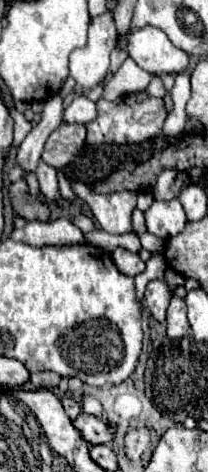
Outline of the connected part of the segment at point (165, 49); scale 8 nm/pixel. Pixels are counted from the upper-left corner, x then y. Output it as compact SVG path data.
M151 25L129 31L127 51L135 63L151 75L181 73L189 65L189 55L175 47L161 29Z

